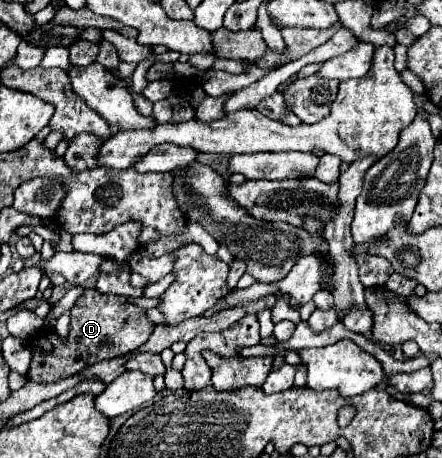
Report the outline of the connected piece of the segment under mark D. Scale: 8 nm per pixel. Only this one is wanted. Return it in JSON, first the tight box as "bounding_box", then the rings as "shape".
{"bounding_box":[28,289,152,383],"shape":[[[86,289],[76,305],[70,309],[70,337],[68,343],[62,343],[56,333],[48,331],[48,339],[54,343],[54,351],[42,355],[40,351],[32,351],[32,365],[28,371],[28,379],[36,383],[52,383],[70,375],[80,373],[86,367],[92,367],[98,361],[122,357],[126,353],[136,351],[140,345],[148,341],[152,335],[152,321],[146,317],[146,311],[136,307],[130,297],[122,295],[104,295],[96,289]]]}

